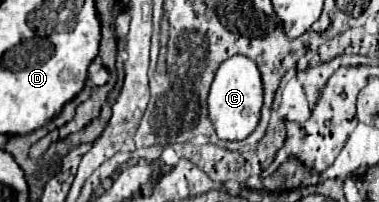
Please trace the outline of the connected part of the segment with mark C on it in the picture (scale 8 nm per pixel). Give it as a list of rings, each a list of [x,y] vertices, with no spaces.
[[[234,55],[226,59],[216,71],[216,77],[212,81],[210,95],[208,95],[208,115],[216,127],[218,137],[226,141],[246,139],[260,123],[260,111],[264,103],[262,95],[264,95],[264,87],[262,87],[258,65],[244,55]]]

